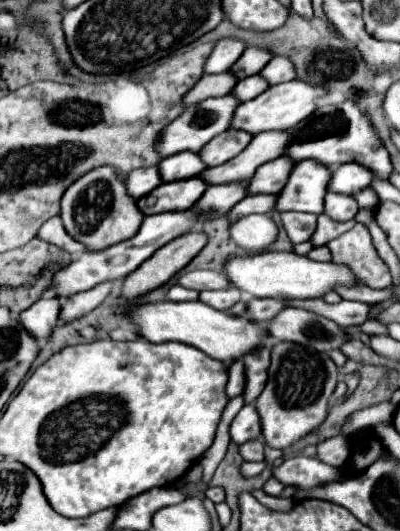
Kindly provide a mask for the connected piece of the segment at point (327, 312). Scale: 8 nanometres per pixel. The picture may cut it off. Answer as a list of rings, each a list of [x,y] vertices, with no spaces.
[[[321,298],[319,300],[287,300],[287,306],[293,308],[307,308],[309,312],[315,312],[319,316],[327,316],[327,320],[335,320],[335,324],[343,326],[361,326],[369,316],[369,304],[363,302],[351,302],[341,300],[339,304],[327,304]]]

